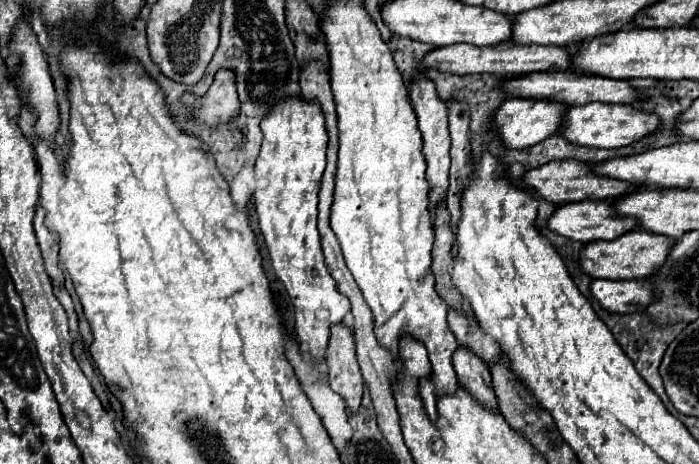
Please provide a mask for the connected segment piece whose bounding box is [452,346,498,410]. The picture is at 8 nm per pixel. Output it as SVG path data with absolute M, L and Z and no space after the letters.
M460 346L460 348L456 348L456 352L452 356L452 364L454 364L454 370L456 370L458 382L474 398L478 398L484 406L498 410L498 400L496 400L494 390L492 390L490 372L484 366L484 362L480 362L480 358L476 358L476 354L472 354L472 350L464 350Z

